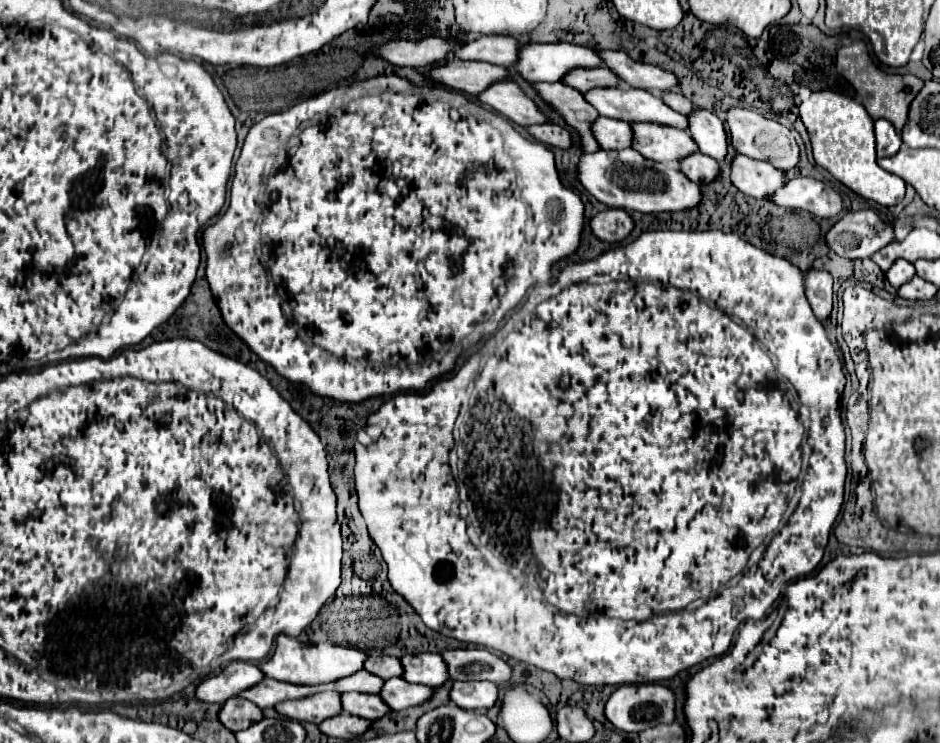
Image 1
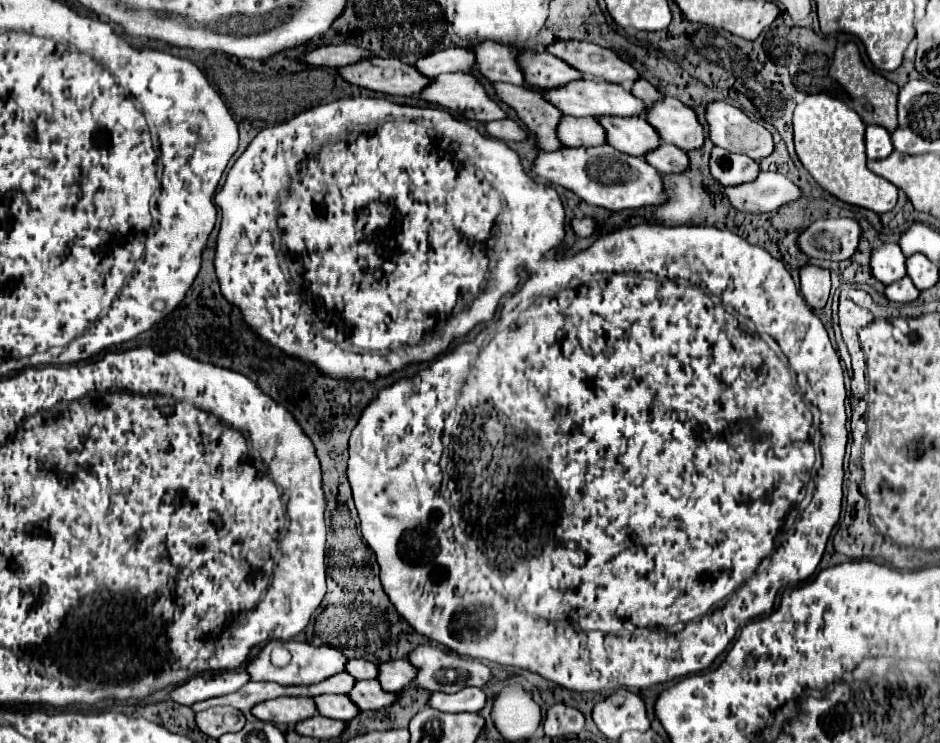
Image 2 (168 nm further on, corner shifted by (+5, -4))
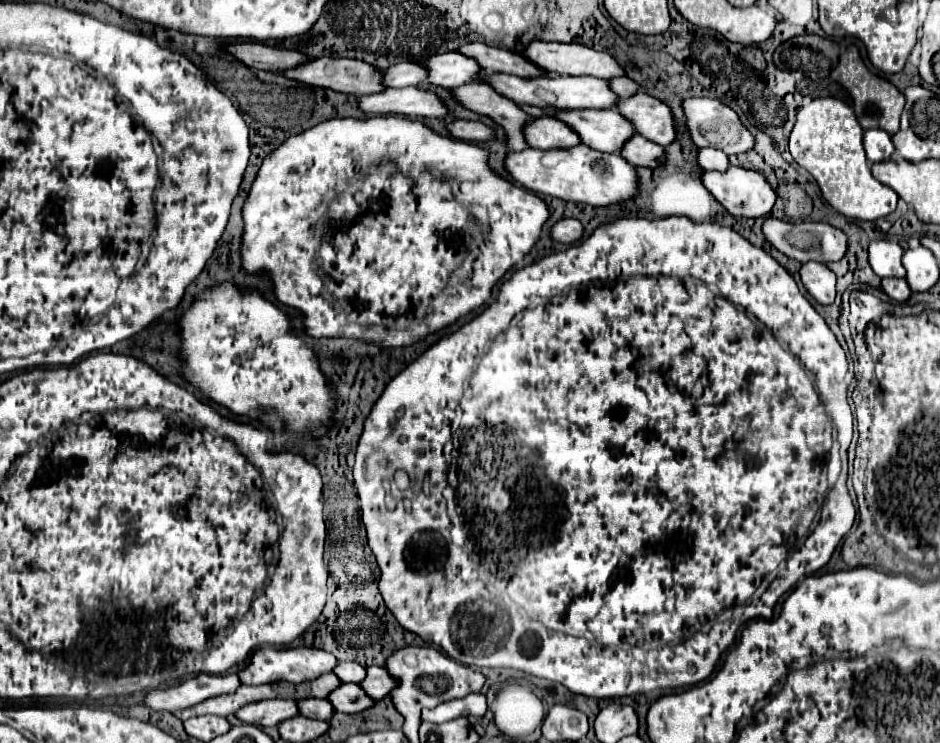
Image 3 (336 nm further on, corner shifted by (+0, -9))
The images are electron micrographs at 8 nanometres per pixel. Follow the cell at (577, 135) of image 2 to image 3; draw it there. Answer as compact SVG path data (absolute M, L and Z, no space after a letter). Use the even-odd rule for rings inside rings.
M531 119L523 127L523 135L529 147L535 149L553 149L553 147L573 147L579 143L577 133L569 131L565 123L557 123L557 119Z

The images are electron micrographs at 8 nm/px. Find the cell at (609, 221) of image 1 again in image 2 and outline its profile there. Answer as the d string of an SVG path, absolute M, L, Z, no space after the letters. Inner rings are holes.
M574 218L572 220L572 228L576 232L576 236L580 238L588 238L594 234L594 228L596 228L596 220L594 218Z

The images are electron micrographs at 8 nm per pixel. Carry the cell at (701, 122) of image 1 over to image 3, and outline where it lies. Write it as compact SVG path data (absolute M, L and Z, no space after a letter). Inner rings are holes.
M637 91L627 99L617 101L617 111L631 121L635 131L645 139L667 147L673 143L673 113L659 99L647 95L645 91Z

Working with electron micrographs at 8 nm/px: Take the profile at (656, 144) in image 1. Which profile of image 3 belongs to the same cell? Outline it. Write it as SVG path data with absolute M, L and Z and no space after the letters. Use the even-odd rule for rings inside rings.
M519 105L531 117L555 117L567 123L581 139L583 145L605 151L605 153L619 153L621 143L633 135L633 127L629 121L617 113L617 109L555 109L555 107L533 107L533 105Z

